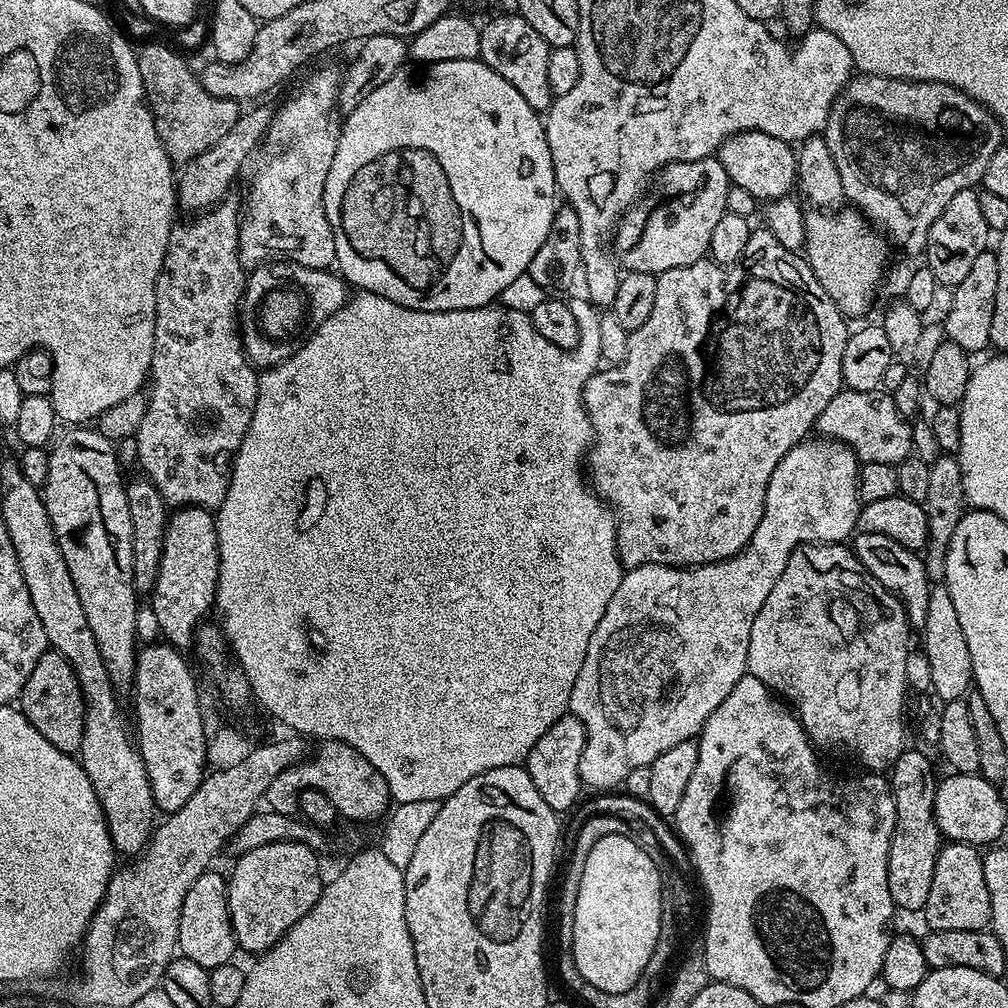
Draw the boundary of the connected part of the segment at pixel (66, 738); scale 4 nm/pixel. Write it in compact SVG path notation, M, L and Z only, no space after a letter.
M49 650L38 658L38 666L30 670L30 678L26 678L26 686L20 691L18 707L50 746L58 746L58 750L69 754L79 753L84 733L84 695L62 654Z

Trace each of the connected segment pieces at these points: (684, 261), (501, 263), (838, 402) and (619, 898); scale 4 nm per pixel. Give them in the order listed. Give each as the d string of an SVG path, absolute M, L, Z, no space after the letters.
M719 158L704 160L704 168L712 168L712 172L708 172L707 182L700 180L700 184L696 184L695 194L681 195L673 204L664 204L653 210L652 217L645 222L630 250L624 257L619 257L621 269L659 274L678 266L690 266L693 260L703 260L709 255L710 237L728 211L730 181Z
M481 59L429 64L423 69L423 72L424 76L418 77L417 80L411 80L410 77L404 76L405 74L392 76L382 86L378 86L378 90L371 92L353 112L347 113L346 119L343 121L340 129L340 141L334 154L334 162L330 162L330 174L326 174L326 190L324 191L326 218L330 222L330 230L334 234L334 250L336 251L338 272L353 289L360 292L373 292L382 298L390 298L390 302L394 302L398 306L406 306L410 310L449 312L450 310L466 310L467 308L486 308L493 302L499 301L500 295L506 286L510 285L510 282L527 273L534 254L538 254L542 242L546 242L546 238L550 234L550 222L554 222L554 214L558 207L558 189L550 146L546 142L546 134L544 133L544 121L541 113L535 112L530 106L530 102L526 102L526 98L522 98L522 94L518 94L518 90L514 90L514 86L510 86L510 82L506 82L506 78L502 78L502 74L490 70L490 66L486 66Z
M844 388L816 419L815 431L821 437L847 444L856 455L857 461L869 464L898 465L913 455L912 424L898 412L893 397L887 391L863 392L853 388Z
M614 833L594 843L583 867L577 904L574 906L573 946L570 954L578 974L582 974L590 986L598 986L598 990L607 992L625 992L633 988L646 970L659 936L661 869L652 860L648 848L635 844L632 839L631 835Z

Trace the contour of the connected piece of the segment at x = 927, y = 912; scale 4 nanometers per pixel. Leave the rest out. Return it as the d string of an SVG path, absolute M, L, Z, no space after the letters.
M948 842L941 847L922 919L933 932L987 929L991 925L991 898L983 873L983 855L973 845Z

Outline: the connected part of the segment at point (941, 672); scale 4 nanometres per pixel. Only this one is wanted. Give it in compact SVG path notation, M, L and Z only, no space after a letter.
M943 586L933 587L928 592L929 605L926 606L926 622L922 629L924 645L922 651L930 660L931 691L936 692L940 702L962 700L967 697L973 687L972 663L970 662L970 646L966 646L966 634L962 634L962 626L958 622L958 610L954 610L954 602L948 589Z

